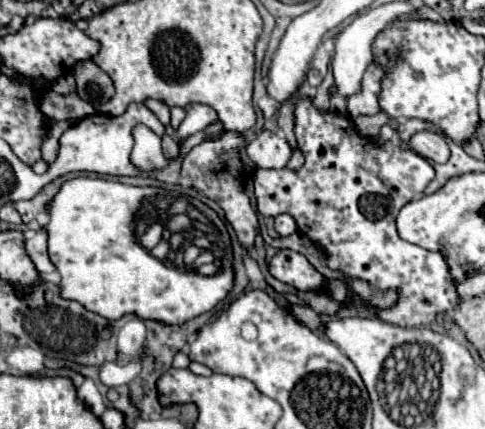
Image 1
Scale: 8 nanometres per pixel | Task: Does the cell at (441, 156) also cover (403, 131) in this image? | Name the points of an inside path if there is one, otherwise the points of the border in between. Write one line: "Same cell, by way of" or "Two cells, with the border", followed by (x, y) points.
Two cells, with the border (408, 142), (411, 140), (411, 137), (413, 137), (413, 135), (415, 135), (415, 133), (418, 133), (419, 131), (431, 130), (435, 133), (440, 134)

